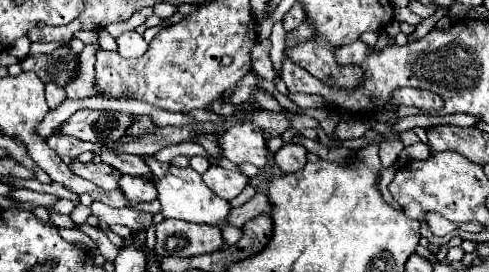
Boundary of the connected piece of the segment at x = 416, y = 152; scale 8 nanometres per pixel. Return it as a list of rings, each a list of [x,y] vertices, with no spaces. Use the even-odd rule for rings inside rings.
[[[416,143],[416,145],[410,145],[410,147],[404,147],[400,157],[398,157],[398,163],[400,165],[406,165],[406,161],[412,161],[412,159],[428,159],[432,153],[430,145],[426,143]]]

